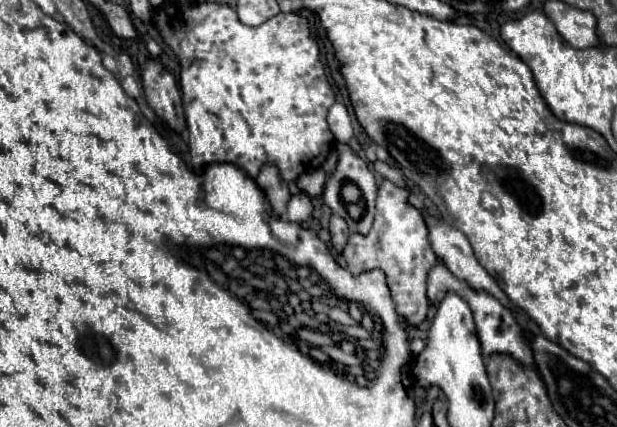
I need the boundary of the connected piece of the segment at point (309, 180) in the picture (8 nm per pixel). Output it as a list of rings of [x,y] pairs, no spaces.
[[[319,168],[319,170],[315,170],[315,172],[307,172],[307,174],[299,176],[297,186],[299,186],[299,190],[301,190],[301,192],[305,192],[307,196],[317,198],[317,196],[321,196],[321,194],[323,194],[325,180],[327,180],[327,176],[325,176],[325,172]]]

